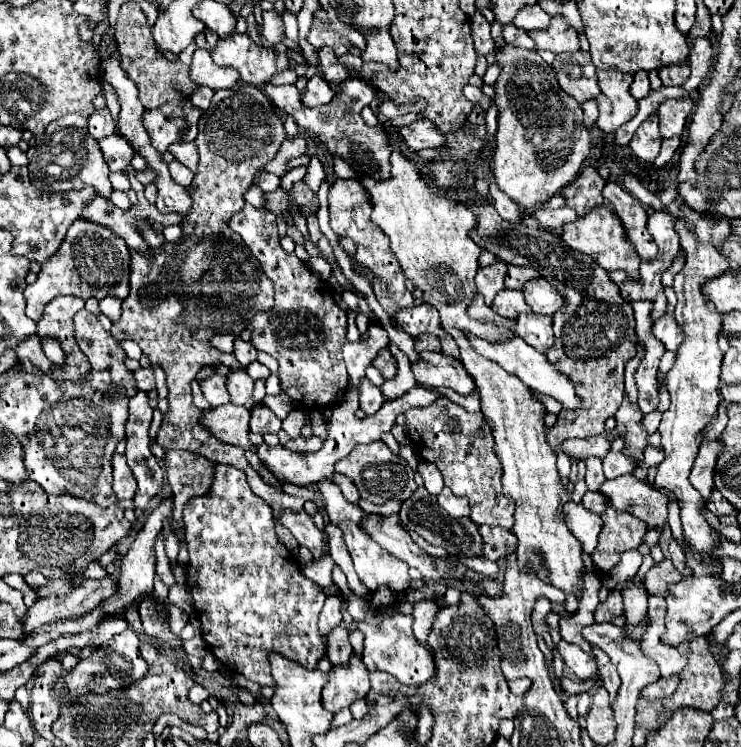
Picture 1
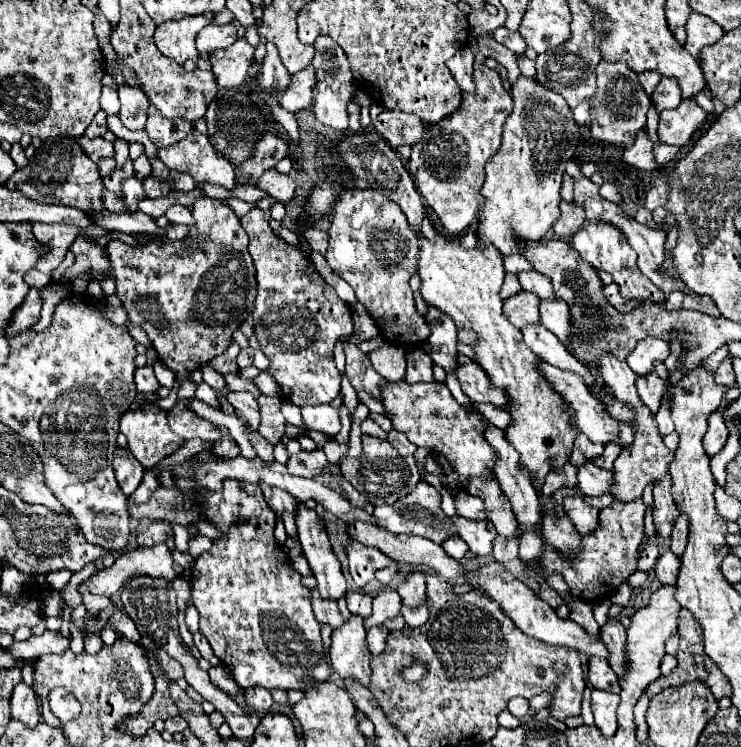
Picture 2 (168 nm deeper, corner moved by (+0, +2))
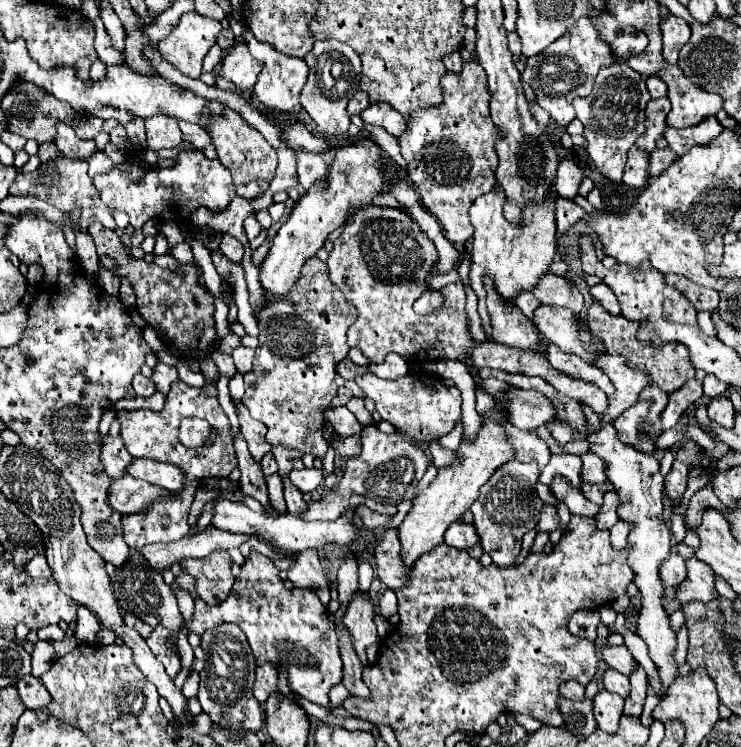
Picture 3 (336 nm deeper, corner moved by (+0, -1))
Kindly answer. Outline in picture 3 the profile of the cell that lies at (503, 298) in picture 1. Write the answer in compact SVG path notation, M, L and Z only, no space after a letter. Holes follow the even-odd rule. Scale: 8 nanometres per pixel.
M541 306L535 310L535 324L551 344L557 344L565 352L581 356L585 362L593 362L595 348L585 348L579 338L579 314L571 308Z

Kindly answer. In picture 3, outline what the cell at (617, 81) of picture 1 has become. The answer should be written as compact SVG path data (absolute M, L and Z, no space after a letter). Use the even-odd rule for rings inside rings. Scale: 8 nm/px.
M611 64L597 74L595 88L589 96L573 100L577 118L585 126L587 152L597 170L611 182L619 182L623 176L629 148L645 132L645 106L651 100L645 78L633 72L627 64Z

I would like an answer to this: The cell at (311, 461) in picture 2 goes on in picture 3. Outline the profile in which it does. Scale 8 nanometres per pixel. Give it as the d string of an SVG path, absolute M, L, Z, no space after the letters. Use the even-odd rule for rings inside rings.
M303 468L303 470L291 470L289 480L301 490L301 492L313 492L321 480L323 480L323 472L317 468Z

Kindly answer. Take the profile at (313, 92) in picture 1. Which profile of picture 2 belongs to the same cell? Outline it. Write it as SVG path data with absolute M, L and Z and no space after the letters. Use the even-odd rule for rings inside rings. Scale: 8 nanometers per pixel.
M309 65L307 69L291 75L289 89L281 91L277 95L277 99L291 113L297 113L301 109L311 109L311 105L313 105L313 85L315 85L315 71Z

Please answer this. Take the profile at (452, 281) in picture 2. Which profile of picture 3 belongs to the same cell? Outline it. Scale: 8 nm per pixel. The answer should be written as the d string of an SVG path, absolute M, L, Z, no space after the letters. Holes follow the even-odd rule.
M485 278L485 288L487 288L487 304L489 304L489 316L491 316L491 338L499 344L519 348L519 350L533 350L541 356L545 356L547 346L539 346L539 334L529 324L529 320L521 314L517 306L507 306L501 296L495 292L493 282Z

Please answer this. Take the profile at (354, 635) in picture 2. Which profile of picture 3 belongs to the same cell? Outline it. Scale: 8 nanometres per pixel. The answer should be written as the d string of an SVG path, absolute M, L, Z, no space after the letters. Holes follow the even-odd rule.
M355 596L347 608L347 614L345 614L345 626L349 628L349 632L353 634L353 640L355 640L355 650L361 658L361 662L367 666L367 656L365 656L365 648L369 644L377 644L381 638L377 634L377 628L375 628L375 604L369 600L369 598L361 598L361 596Z

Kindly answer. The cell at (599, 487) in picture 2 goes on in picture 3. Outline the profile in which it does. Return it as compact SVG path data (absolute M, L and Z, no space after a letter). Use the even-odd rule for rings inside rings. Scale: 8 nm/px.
M559 454L559 456L551 456L549 464L541 470L541 482L543 484L551 484L551 480L561 474L565 476L571 484L581 486L581 478L579 478L579 470L581 470L581 458L573 456L573 454Z

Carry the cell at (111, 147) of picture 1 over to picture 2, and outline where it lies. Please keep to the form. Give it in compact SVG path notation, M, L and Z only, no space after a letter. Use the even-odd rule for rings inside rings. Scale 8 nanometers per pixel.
M83 135L83 137L79 137L77 141L79 141L79 145L85 149L85 153L89 155L89 159L95 161L95 163L99 163L101 159L111 159L111 157L115 157L115 147L113 147L113 143L105 141L103 137L89 139L89 137Z

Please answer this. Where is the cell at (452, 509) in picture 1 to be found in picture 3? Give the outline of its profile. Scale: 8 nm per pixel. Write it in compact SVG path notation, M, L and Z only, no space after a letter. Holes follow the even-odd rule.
M509 460L501 468L495 470L493 478L481 486L477 500L471 504L471 512L475 516L475 530L479 534L483 550L493 558L497 566L511 566L511 560L521 552L521 538L525 532L537 526L543 500L537 496L539 484L539 466L537 462L519 462Z

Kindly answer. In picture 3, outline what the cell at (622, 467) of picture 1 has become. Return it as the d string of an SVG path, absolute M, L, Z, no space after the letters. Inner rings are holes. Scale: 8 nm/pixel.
M591 452L583 454L581 456L581 482L605 482L607 476L605 476L605 464L593 456Z

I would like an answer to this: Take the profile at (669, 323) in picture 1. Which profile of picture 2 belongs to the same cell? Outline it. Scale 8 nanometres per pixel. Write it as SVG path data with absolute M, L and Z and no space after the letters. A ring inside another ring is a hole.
M645 337L643 341L637 343L637 347L633 349L633 353L629 353L627 357L627 365L637 373L637 375L645 375L651 371L653 363L657 361L665 361L669 355L669 343L661 341L657 337Z

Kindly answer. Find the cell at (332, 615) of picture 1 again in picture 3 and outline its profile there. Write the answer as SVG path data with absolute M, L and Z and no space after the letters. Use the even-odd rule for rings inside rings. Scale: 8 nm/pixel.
M289 474L283 476L283 488L285 488L285 502L287 502L287 508L293 516L299 516L301 510L307 508L307 502L303 500L299 488L295 488L291 482L289 482Z

